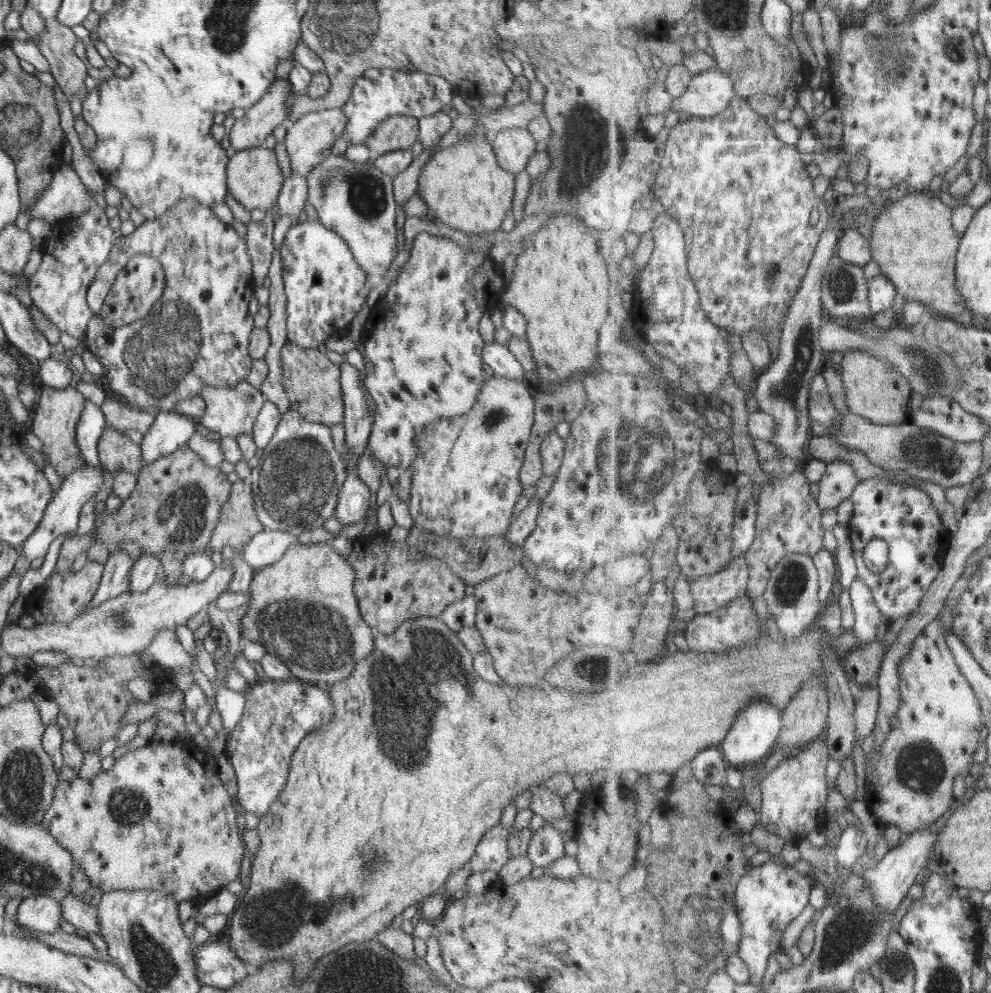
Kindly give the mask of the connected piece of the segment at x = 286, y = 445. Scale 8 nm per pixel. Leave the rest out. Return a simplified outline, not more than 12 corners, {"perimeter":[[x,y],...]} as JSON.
{"perimeter":[[289,404],[248,482],[265,531],[335,515],[329,426]]}

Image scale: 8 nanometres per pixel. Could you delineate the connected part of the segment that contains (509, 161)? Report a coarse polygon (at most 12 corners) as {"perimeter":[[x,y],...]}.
{"perimeter":[[527,128],[493,139],[497,163],[514,176],[536,152]]}

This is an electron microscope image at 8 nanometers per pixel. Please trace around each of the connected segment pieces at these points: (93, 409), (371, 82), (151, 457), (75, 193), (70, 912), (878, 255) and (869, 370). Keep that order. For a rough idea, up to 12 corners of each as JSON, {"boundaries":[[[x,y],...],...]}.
{"boundaries":[[[86,400],[75,430],[86,464],[100,466],[106,427],[101,407]],[[365,71],[342,105],[348,144],[405,116],[420,120],[452,102],[440,75]],[[155,413],[139,446],[142,466],[187,446],[197,419]],[[72,167],[24,210],[56,227],[92,206]],[[72,893],[60,900],[63,920],[100,935],[97,906]],[[910,191],[876,218],[882,274],[955,319],[963,236],[937,193]],[[858,347],[840,364],[851,413],[913,421],[916,390],[898,365]]]}

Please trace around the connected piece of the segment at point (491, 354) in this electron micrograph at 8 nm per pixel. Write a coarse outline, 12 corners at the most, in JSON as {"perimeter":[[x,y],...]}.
{"perimeter":[[488,343],[483,362],[495,376],[527,379],[522,363],[505,345]]}

